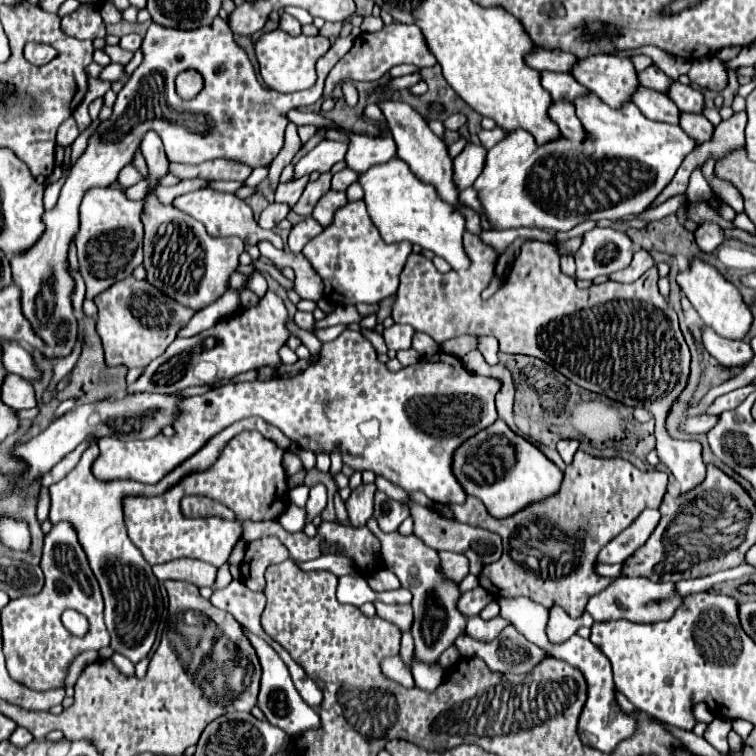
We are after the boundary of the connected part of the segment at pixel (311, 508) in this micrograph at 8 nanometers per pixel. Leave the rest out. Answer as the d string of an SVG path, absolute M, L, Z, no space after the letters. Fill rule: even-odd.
M318 483L316 487L310 489L310 499L308 499L308 503L306 503L308 521L312 521L316 515L320 515L324 507L326 507L326 485Z

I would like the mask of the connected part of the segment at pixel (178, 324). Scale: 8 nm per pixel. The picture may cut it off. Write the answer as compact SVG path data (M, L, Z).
M132 275L116 281L110 289L94 297L98 307L96 329L104 343L108 365L146 367L152 359L164 353L166 345L172 343L176 333L192 319L192 311L176 305L170 297L162 295L148 281L138 281Z

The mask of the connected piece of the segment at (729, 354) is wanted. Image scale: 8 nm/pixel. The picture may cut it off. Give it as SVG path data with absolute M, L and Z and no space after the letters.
M704 327L704 347L714 359L718 359L718 363L726 367L742 369L754 357L750 343L722 339L716 333L712 333L712 329L706 329L706 327Z

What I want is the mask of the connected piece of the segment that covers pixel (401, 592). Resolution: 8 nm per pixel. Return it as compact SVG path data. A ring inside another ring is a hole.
M396 589L396 591L382 591L378 593L380 601L390 603L390 605L400 605L400 603L410 603L410 593L406 589Z

